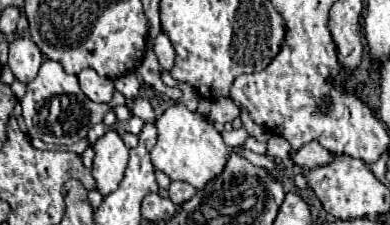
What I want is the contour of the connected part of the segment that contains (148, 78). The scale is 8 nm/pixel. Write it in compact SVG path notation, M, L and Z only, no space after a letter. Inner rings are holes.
M152 49L151 51L146 50L143 61L136 71L136 76L141 85L149 85L155 92L166 94L172 100L181 100L182 92L179 89L163 83L160 75L160 65Z

